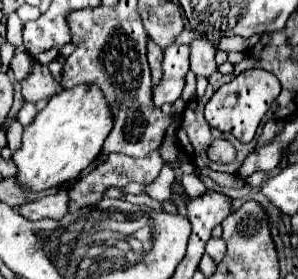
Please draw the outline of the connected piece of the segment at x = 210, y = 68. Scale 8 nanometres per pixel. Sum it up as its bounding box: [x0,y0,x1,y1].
[189,36,217,76]

